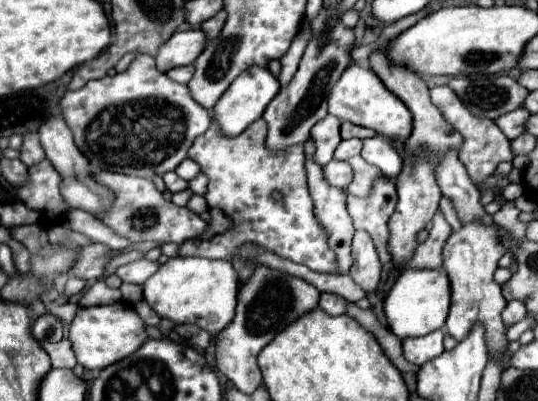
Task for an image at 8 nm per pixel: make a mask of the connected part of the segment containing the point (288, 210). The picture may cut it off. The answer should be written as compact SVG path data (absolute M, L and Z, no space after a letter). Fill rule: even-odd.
M258 119L250 127L246 127L240 135L226 137L226 135L222 135L218 123L212 121L210 129L194 141L194 145L188 151L188 157L194 159L210 179L204 199L208 203L212 219L210 219L210 223L208 223L208 227L204 229L202 235L198 235L194 239L188 239L180 245L178 255L222 259L222 261L232 263L236 273L238 273L240 287L254 275L254 269L256 269L254 259L242 259L238 255L240 247L244 247L246 243L252 243L252 245L256 245L264 251L272 251L278 257L290 259L294 263L302 263L312 271L334 275L334 273L338 273L338 263L336 263L334 251L328 245L328 235L326 235L324 227L320 225L320 221L314 215L314 203L312 203L312 197L310 197L308 185L306 185L302 145L292 145L292 147L286 147L284 151L270 151L266 147L266 131L268 131L266 121ZM274 191L278 191L282 197L272 199Z

